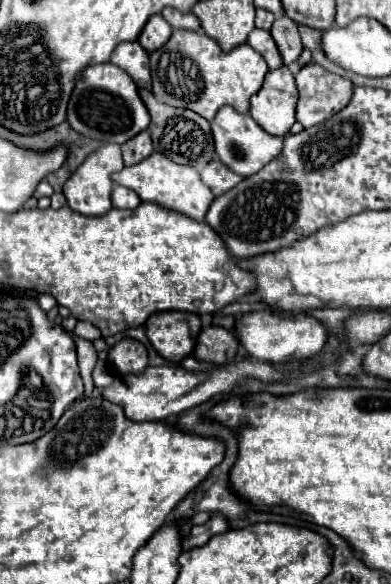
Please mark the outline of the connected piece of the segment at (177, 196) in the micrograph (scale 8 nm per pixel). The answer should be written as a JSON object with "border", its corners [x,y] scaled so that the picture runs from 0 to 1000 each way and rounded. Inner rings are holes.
{"border":[[[391,260],[381,271],[371,271],[366,277],[345,281],[345,284],[325,284],[309,295],[289,298],[289,308],[330,325],[340,325],[366,346],[396,346],[417,356],[432,356],[442,363],[458,363],[478,373],[494,373],[504,380],[519,380],[524,363],[535,356],[535,349],[545,346],[545,332],[540,325],[519,315],[509,295],[488,284],[463,284],[437,277],[432,271],[422,271],[407,260]]]}

